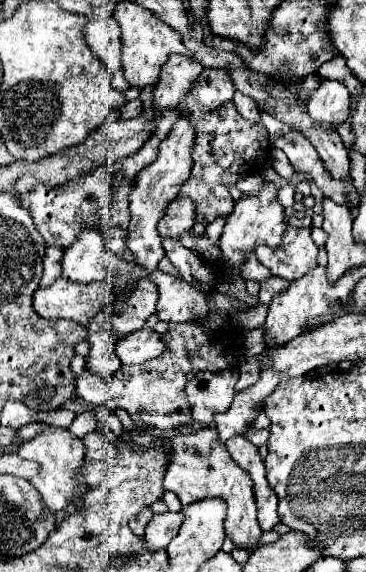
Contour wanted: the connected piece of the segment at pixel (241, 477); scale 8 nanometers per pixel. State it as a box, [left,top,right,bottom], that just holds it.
[163,427,261,547]

